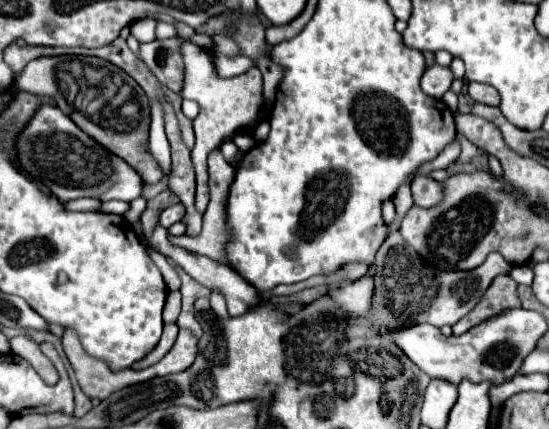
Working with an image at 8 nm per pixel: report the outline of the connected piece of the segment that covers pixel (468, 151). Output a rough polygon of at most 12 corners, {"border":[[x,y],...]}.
{"border":[[462,134],[458,142],[462,146],[460,160],[468,160],[478,154],[478,148]]}

